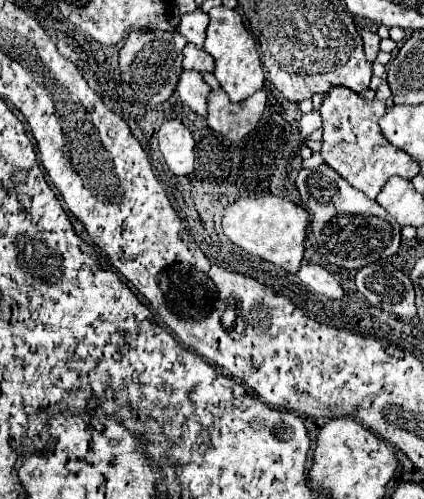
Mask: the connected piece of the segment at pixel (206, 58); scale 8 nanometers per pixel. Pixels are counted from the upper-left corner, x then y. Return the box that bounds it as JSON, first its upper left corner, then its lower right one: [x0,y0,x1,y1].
[182,43,214,73]

